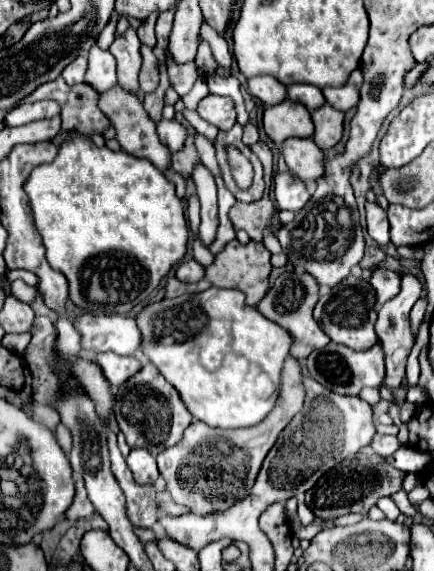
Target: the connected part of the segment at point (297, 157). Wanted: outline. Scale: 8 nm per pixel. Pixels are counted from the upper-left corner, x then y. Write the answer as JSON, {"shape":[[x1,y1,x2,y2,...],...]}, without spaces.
{"shape":[[312,139,284,141,282,155,290,173,300,181,318,181,324,177,324,153]]}

